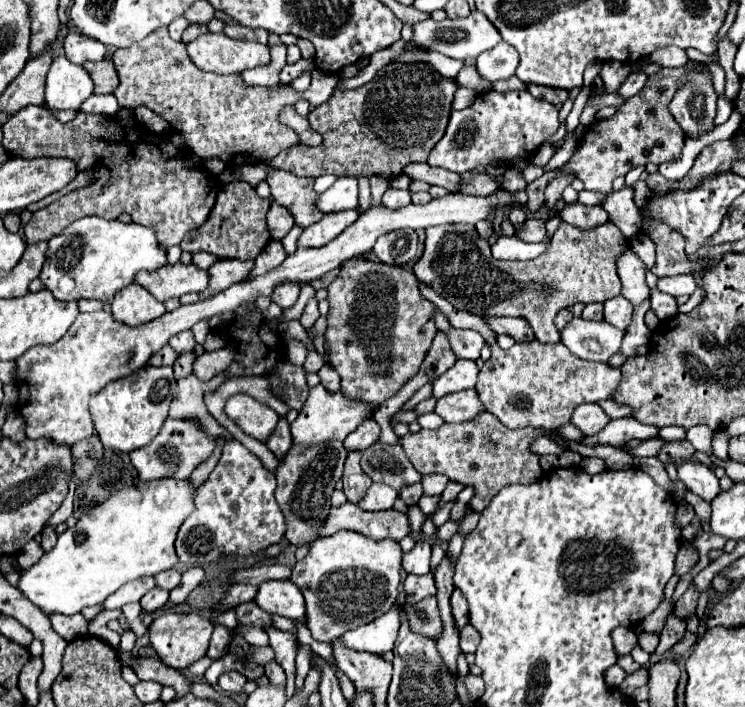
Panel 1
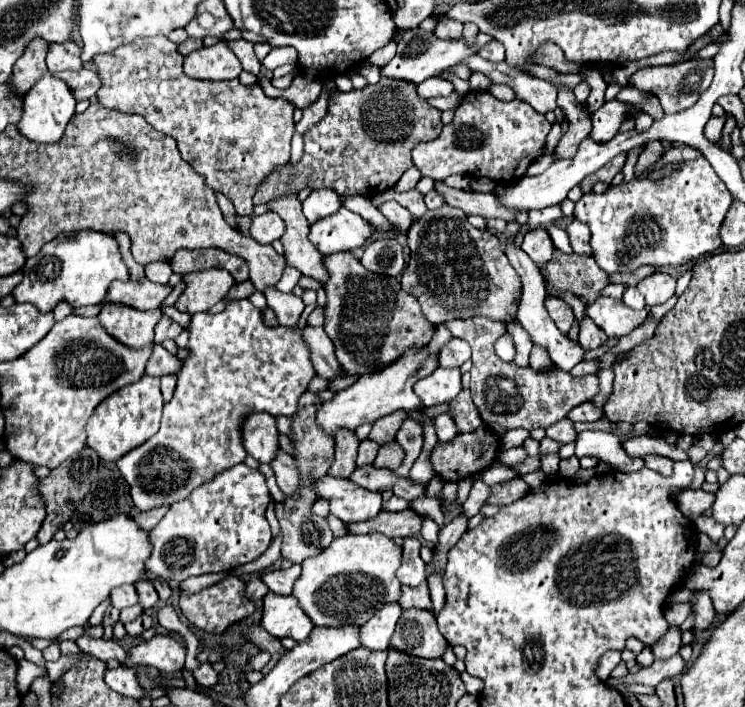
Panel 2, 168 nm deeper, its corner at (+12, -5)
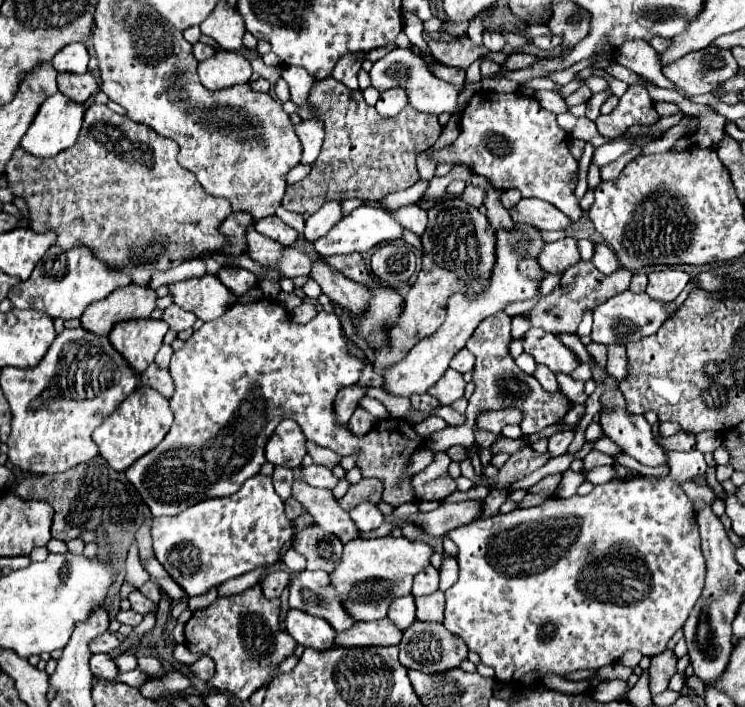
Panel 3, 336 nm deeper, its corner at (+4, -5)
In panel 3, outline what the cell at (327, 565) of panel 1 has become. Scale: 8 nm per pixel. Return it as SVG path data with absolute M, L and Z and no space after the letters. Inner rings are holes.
M378 537L352 539L344 543L340 565L330 573L330 585L340 593L344 609L354 621L384 619L392 601L404 597L412 589L412 579L430 563L432 547L422 541L408 541L406 537Z

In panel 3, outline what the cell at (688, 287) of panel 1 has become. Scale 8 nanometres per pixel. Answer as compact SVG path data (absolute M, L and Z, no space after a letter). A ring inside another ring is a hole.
M680 269L652 271L652 273L648 273L648 289L646 289L646 293L654 301L670 303L680 295L680 291L688 285L688 281L690 281L690 275L680 271Z

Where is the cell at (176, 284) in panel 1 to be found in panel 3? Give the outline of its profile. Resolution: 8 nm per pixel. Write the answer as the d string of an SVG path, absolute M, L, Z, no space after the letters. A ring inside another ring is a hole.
M130 283L126 287L116 289L106 299L88 305L80 321L84 329L108 335L116 321L150 317L150 313L156 309L156 301L158 295L154 289L150 289L148 285Z

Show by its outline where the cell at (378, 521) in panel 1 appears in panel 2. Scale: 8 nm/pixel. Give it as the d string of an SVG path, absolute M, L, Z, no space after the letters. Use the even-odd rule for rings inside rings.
M404 509L404 511L398 511L398 513L382 511L370 521L348 525L348 529L350 529L350 533L358 533L358 535L382 533L390 539L394 539L394 537L416 537L420 533L422 519L424 517L418 515L412 509Z

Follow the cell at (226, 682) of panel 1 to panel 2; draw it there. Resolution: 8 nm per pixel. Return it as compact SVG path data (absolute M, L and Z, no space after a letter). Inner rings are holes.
M202 663L198 669L192 671L192 675L194 675L196 683L202 685L202 687L212 687L212 685L216 685L216 681L218 681L218 675L216 675L216 671L212 669L210 663Z

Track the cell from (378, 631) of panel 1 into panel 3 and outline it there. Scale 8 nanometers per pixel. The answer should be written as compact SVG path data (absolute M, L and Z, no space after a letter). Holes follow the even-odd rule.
M406 595L406 597L400 597L396 601L392 601L390 609L388 609L388 619L398 627L398 629L408 629L408 625L414 623L416 615L414 615L416 607L414 607L414 599L412 595Z

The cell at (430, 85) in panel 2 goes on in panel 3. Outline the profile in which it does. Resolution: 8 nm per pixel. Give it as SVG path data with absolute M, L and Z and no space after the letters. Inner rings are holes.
M394 49L390 51L388 55L384 55L382 59L378 59L370 71L370 77L372 77L372 87L378 89L378 91L386 91L390 87L406 87L408 89L408 99L410 99L410 105L418 111L424 111L424 113L434 113L434 115L440 115L444 111L450 111L452 115L458 113L458 103L456 103L456 97L458 97L458 89L448 83L448 81L442 81L438 77L434 77L428 67L426 67L426 61L422 57L416 57L410 49Z

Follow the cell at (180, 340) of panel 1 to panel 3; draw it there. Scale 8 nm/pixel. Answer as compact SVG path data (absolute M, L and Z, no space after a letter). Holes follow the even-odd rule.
M170 305L168 309L164 309L162 319L164 319L164 321L170 325L170 329L176 331L176 333L178 333L178 331L184 331L184 329L192 329L192 325L194 325L194 321L196 321L196 317L194 317L192 313L180 309L178 305Z

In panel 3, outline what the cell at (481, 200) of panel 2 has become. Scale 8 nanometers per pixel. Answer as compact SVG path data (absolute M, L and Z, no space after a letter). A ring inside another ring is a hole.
M520 199L512 209L508 209L514 223L536 225L536 229L566 229L570 217L566 217L554 205L540 199Z

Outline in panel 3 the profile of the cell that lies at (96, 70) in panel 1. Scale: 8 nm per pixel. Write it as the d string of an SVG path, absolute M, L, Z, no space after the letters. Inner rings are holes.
M88 71L84 75L72 75L72 73L58 73L58 89L68 95L76 103L86 103L94 93L98 93L98 83L94 75Z

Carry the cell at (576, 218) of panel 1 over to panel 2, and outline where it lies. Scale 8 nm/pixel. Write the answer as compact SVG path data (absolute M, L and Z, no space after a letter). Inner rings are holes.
M572 221L566 227L568 235L570 235L570 245L574 249L574 253L578 255L592 255L592 247L590 247L590 237L588 237L588 227L580 221Z

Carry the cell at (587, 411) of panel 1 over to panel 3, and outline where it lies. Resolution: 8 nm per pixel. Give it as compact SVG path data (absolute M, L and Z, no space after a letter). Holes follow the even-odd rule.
M572 429L570 431L558 431L558 433L554 433L548 439L548 451L550 451L550 455L552 457L564 455L566 449L568 449L568 445L572 443L572 439L574 439L574 431Z

